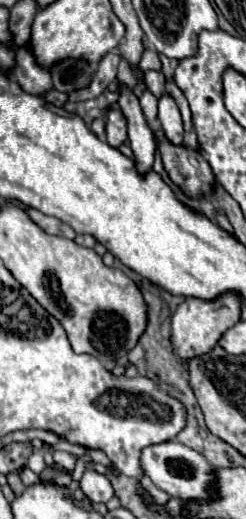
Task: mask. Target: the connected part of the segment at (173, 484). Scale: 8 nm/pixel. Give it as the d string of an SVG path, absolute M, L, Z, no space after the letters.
M174 439L142 449L140 467L142 467L144 475L150 477L156 487L160 487L162 491L166 491L172 497L198 499L198 501L206 501L212 497L214 467L208 465L208 461L204 461L204 457L200 457L200 453L196 453L194 449L188 449L186 445L180 445Z

